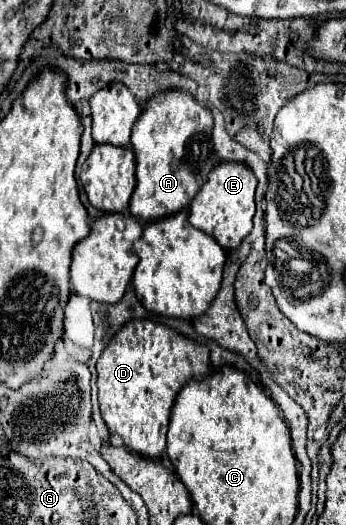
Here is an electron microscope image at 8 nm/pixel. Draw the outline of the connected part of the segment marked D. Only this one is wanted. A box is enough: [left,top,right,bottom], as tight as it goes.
[97,319,211,457]

